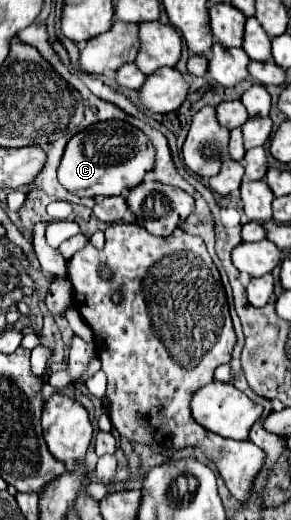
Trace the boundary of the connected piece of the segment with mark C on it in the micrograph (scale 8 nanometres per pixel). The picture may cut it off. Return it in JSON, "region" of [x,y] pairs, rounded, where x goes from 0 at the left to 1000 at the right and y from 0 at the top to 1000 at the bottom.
{"region":[[[368,231],[299,242],[230,273],[196,342],[216,362],[271,381],[416,377],[491,346],[491,338],[526,323],[526,312],[533,288],[485,250],[430,231]]]}

